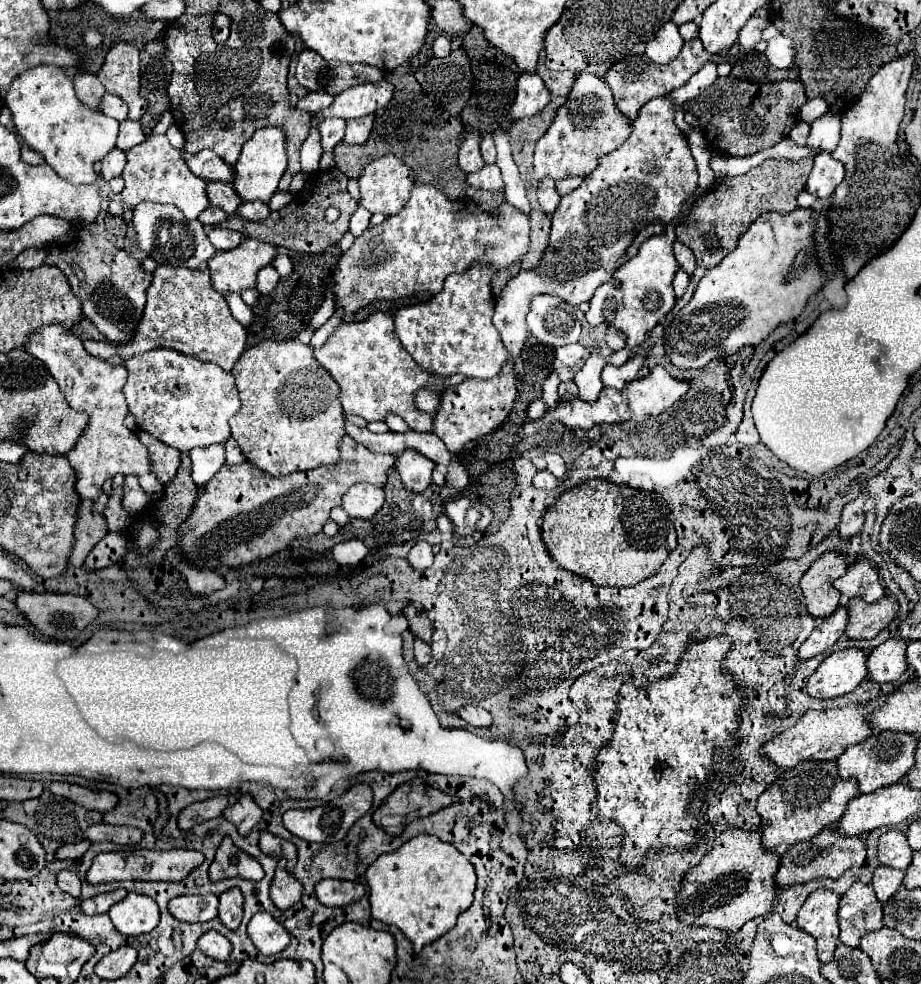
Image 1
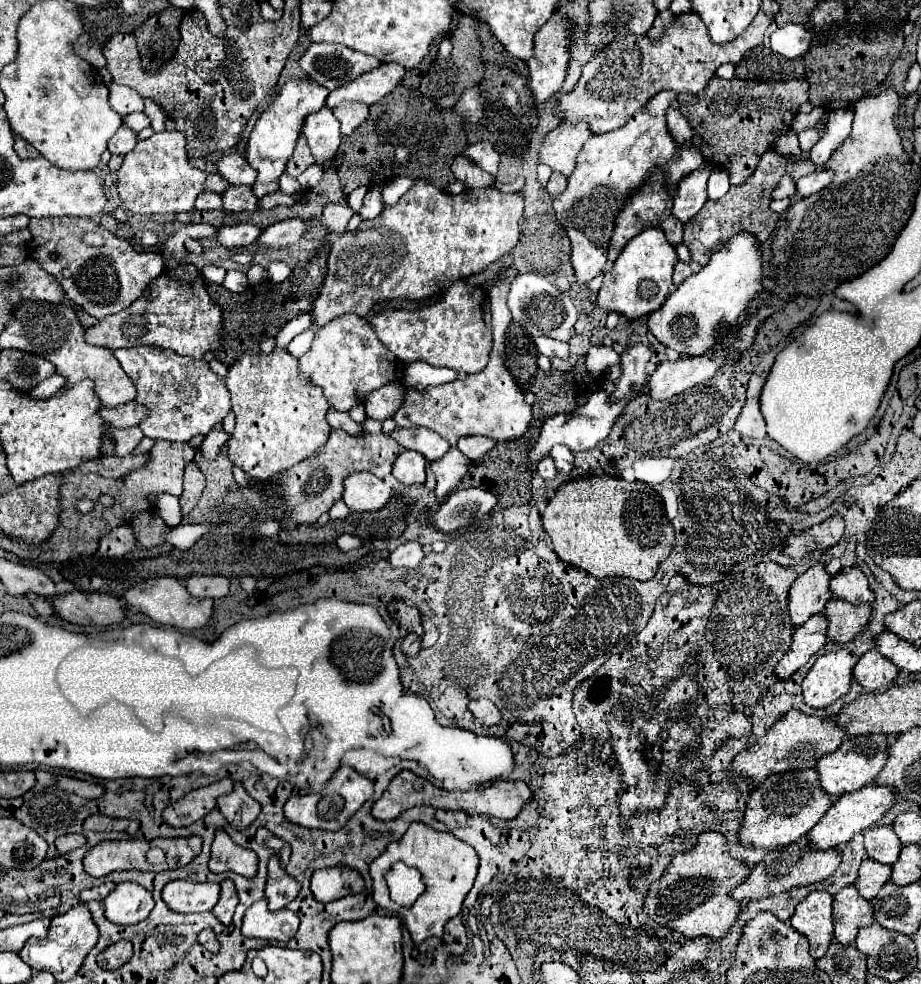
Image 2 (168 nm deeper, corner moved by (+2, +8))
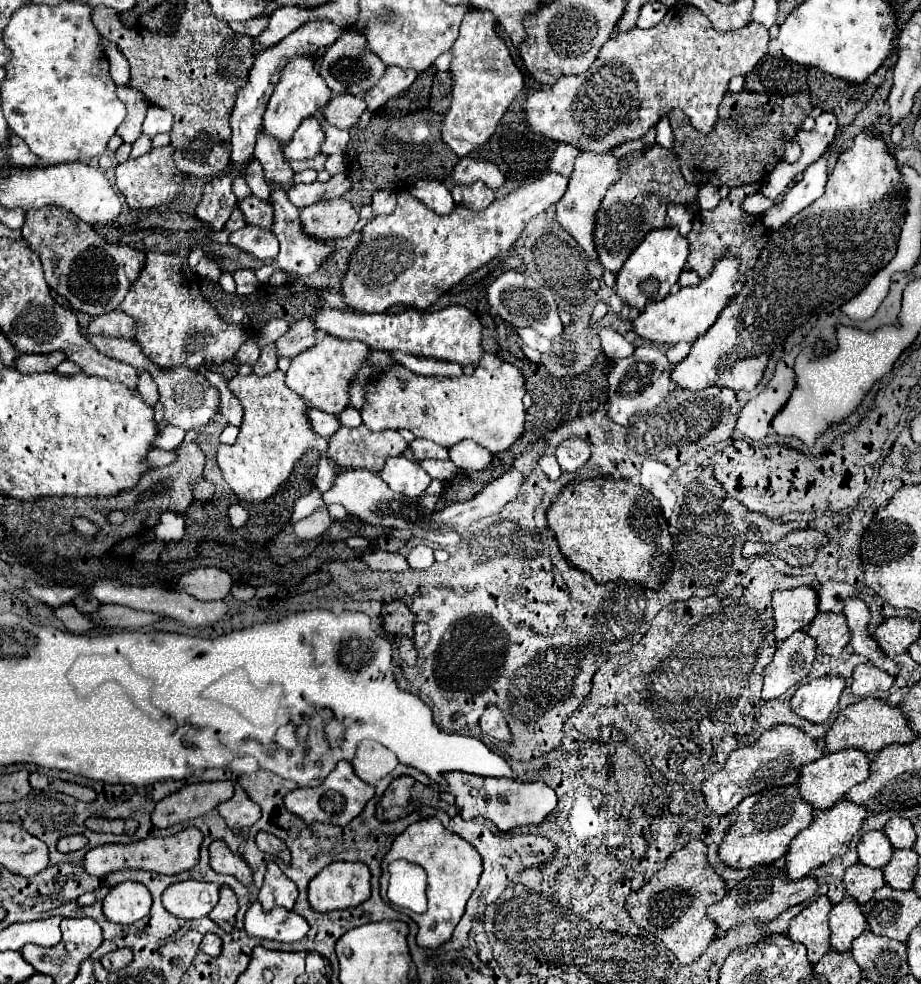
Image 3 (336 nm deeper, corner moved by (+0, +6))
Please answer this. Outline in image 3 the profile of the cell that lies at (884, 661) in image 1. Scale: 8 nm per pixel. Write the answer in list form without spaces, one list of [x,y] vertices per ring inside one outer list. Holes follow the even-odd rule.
[[[865,663],[865,665],[855,667],[851,691],[857,697],[869,697],[877,691],[887,691],[893,683],[895,683],[895,677],[891,677],[887,671],[875,667],[871,663]]]

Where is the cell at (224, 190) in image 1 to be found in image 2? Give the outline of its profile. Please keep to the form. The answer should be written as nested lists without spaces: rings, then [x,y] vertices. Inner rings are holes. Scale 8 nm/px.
[[[231,185],[223,193],[223,209],[237,213],[237,211],[257,211],[257,197],[251,187],[245,185]]]

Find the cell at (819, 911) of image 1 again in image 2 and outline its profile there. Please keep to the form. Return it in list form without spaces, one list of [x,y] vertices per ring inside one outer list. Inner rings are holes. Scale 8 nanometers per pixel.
[[[813,891],[795,907],[793,917],[789,919],[791,927],[809,939],[809,953],[813,959],[821,959],[833,941],[831,903],[833,897],[829,893]]]

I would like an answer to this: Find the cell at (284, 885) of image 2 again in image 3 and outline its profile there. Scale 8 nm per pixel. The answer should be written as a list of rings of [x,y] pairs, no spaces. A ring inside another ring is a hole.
[[[271,861],[267,865],[267,873],[265,873],[265,883],[259,891],[259,901],[263,905],[265,911],[277,909],[277,907],[285,907],[285,909],[293,909],[295,901],[297,901],[297,885],[293,881],[289,881],[281,869],[277,867],[275,861]]]

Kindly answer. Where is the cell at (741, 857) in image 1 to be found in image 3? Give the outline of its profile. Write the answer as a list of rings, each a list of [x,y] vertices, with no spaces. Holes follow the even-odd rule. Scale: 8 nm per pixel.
[[[691,839],[683,849],[671,853],[665,867],[649,883],[627,897],[625,909],[637,925],[651,929],[675,953],[679,963],[689,965],[713,943],[717,925],[709,919],[707,907],[723,899],[725,893],[725,879],[709,865],[707,845],[701,839]]]

